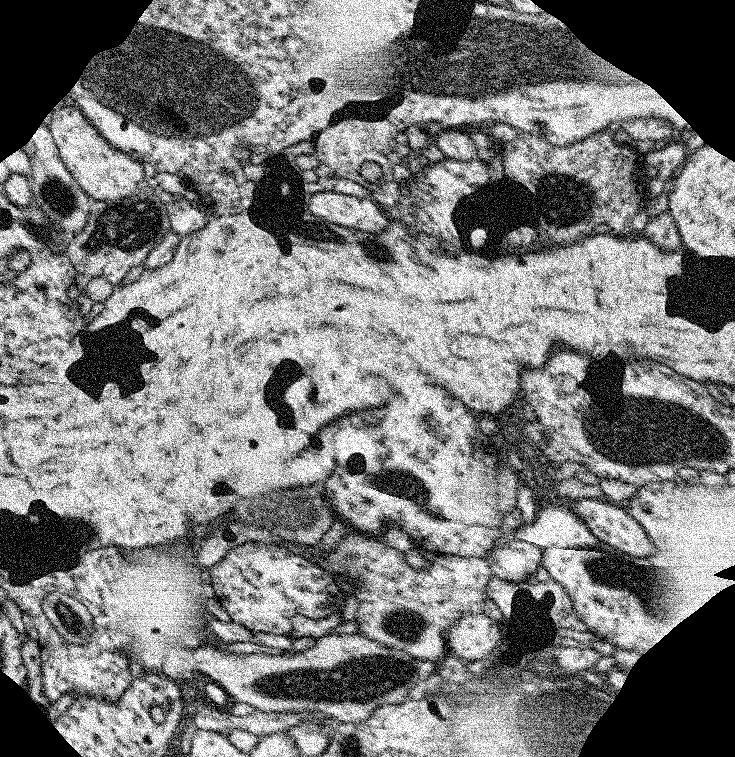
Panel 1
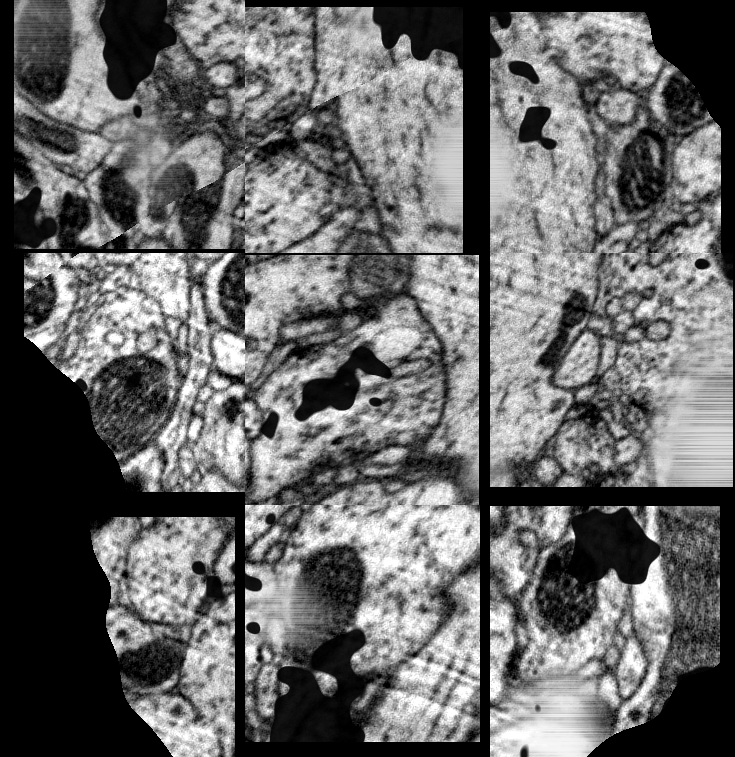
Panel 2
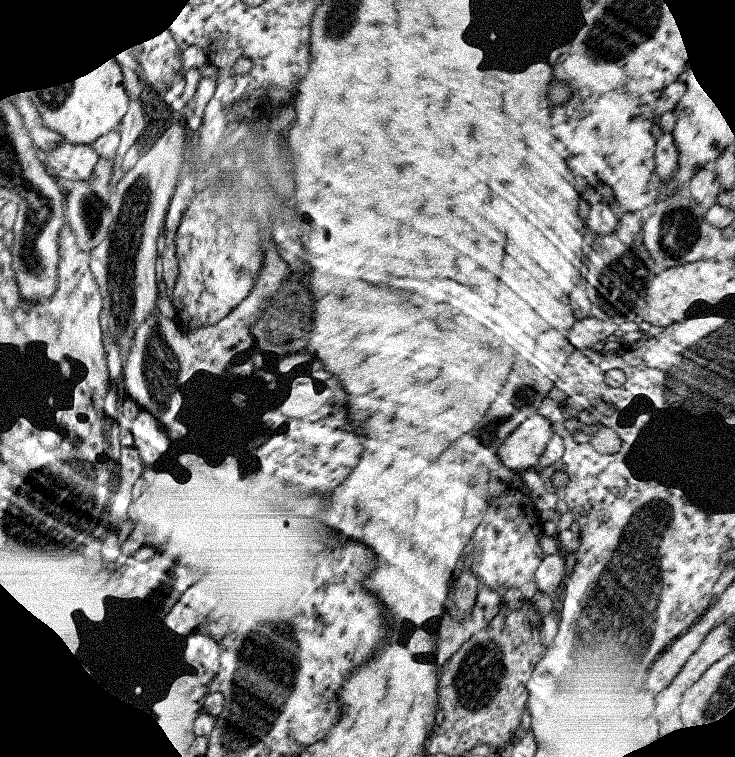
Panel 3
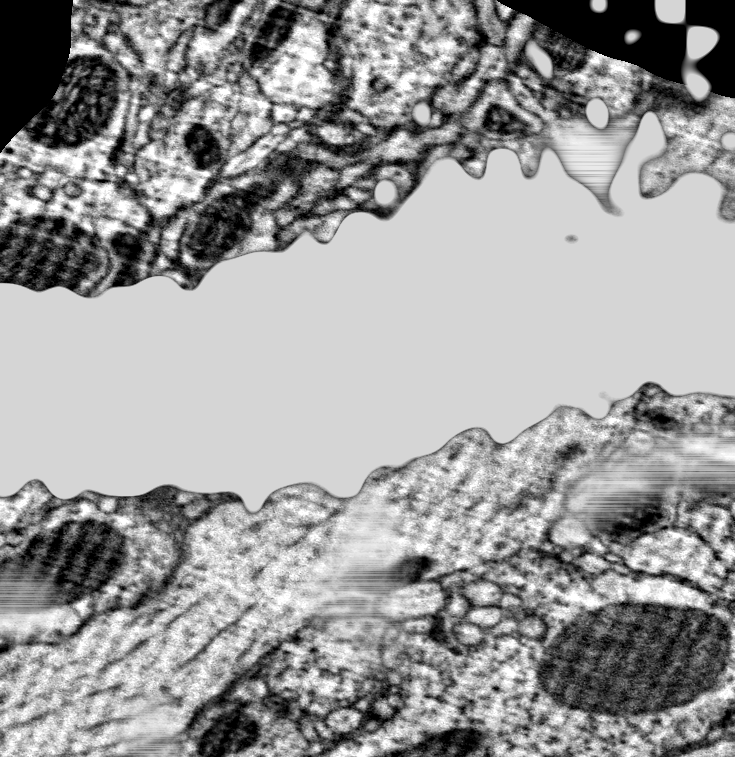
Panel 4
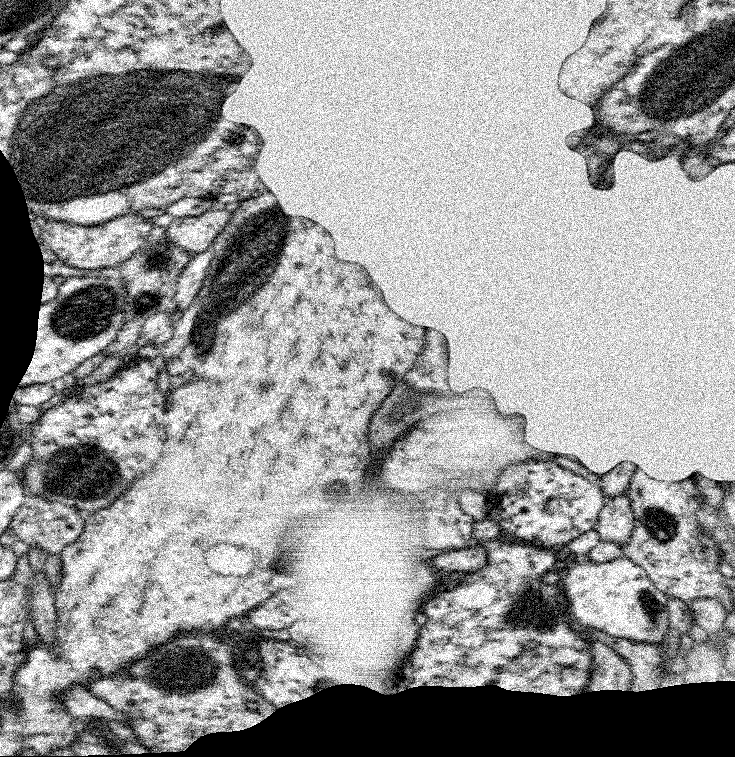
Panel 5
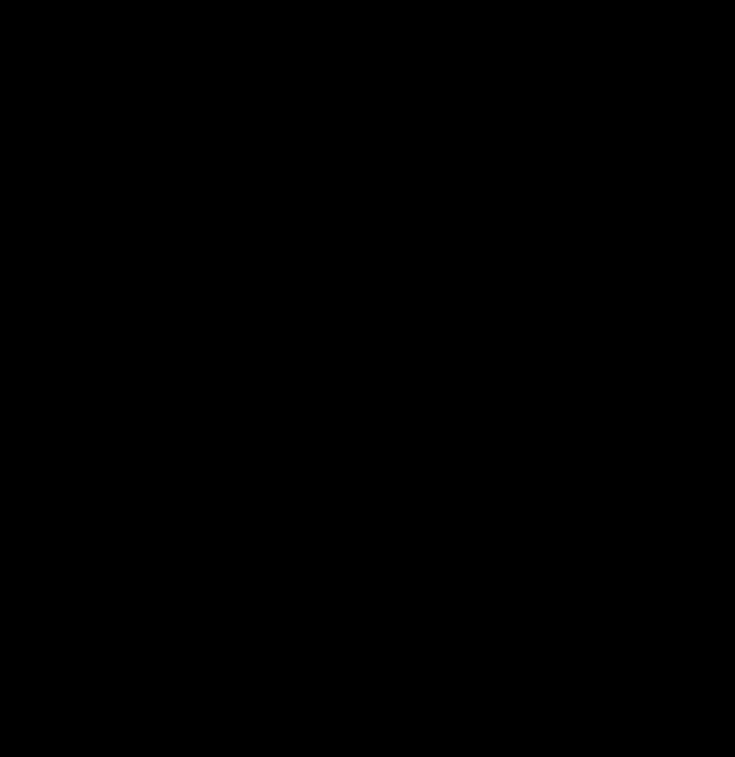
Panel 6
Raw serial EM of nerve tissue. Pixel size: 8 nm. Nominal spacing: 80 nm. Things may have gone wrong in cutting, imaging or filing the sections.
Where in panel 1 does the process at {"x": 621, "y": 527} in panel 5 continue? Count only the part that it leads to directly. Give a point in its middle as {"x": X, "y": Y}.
{"x": 272, "y": 756}

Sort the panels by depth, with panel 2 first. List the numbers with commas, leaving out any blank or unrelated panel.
2, 3, 1, 4, 5

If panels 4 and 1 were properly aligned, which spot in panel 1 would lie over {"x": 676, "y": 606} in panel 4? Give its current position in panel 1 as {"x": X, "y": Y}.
{"x": 109, "y": 114}

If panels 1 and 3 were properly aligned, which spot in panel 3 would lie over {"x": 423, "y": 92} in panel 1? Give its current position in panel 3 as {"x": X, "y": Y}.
{"x": 600, "y": 575}

